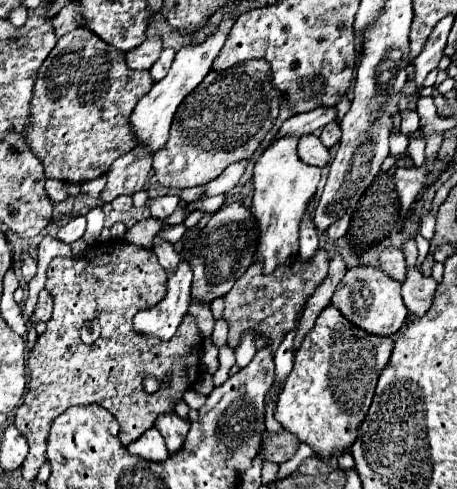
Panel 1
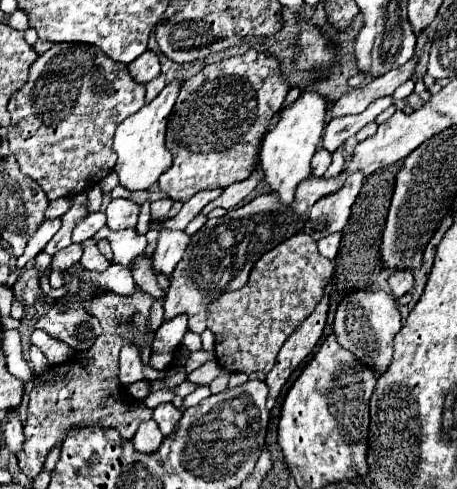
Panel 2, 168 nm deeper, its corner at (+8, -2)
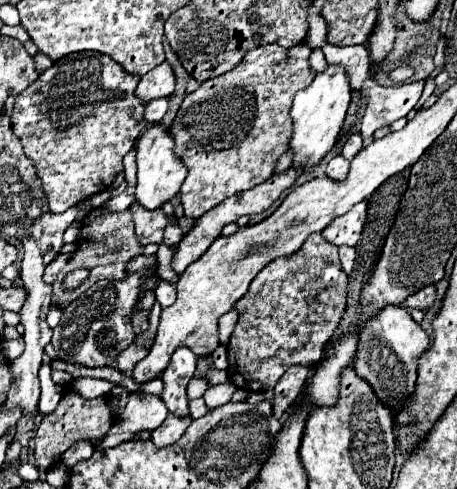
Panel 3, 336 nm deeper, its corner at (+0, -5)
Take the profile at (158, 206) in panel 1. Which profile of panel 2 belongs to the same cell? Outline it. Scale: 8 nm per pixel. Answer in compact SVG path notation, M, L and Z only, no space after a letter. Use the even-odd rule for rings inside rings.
M160 229L158 247L156 247L154 255L152 255L152 269L154 269L154 273L170 277L174 267L182 259L188 243L190 243L190 237L184 231Z

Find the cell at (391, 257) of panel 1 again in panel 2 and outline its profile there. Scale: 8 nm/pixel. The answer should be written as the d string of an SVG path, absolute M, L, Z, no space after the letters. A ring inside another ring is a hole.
M394 271L390 275L390 287L396 297L402 297L414 289L414 277L410 271Z

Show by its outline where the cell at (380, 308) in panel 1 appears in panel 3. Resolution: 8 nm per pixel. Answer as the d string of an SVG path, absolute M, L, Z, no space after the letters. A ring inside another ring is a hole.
M384 306L374 316L360 324L358 348L354 358L354 370L360 378L368 380L380 402L398 410L398 404L408 398L416 384L416 360L428 348L428 334L412 320L404 306Z

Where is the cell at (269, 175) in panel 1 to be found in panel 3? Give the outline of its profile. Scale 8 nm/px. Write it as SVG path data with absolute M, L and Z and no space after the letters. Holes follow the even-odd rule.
M328 66L328 70L318 74L306 90L300 90L296 94L290 110L292 136L288 142L288 152L292 154L292 168L300 168L300 172L306 174L314 170L320 164L320 160L334 148L340 136L342 122L346 118L350 96L352 88L348 84L344 68L340 66Z

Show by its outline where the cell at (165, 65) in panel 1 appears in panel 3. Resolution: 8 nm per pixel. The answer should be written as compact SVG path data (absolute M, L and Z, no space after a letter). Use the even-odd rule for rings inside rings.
M156 98L156 100L150 100L150 102L146 104L144 120L146 120L148 124L152 124L152 122L156 122L156 120L162 120L162 116L164 116L166 110L168 110L168 106L170 106L170 98Z

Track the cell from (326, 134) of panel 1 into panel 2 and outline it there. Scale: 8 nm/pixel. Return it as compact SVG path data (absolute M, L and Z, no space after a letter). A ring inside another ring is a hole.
M382 97L382 99L376 99L374 103L370 103L368 109L360 115L346 115L346 117L332 119L324 129L322 147L328 149L330 153L334 153L348 137L356 135L364 125L374 121L390 105L392 105L392 97Z

